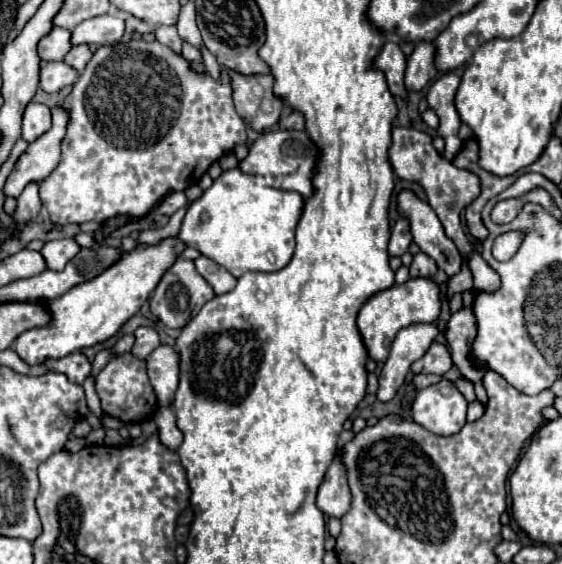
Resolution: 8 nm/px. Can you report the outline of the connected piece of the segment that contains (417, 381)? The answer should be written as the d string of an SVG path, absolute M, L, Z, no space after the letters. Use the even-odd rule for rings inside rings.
M416 374L414 376L414 386L418 388L418 390L422 390L422 388L426 388L426 386L430 386L430 384L436 384L440 380L440 376L436 376L436 374Z

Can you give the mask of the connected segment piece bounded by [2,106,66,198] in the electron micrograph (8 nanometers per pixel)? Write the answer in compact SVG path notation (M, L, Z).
M62 108L52 110L52 128L42 134L38 140L34 140L26 152L18 158L14 170L10 172L6 184L4 184L4 196L18 198L20 192L30 182L42 184L52 170L58 166L60 160L60 140L66 132L66 112Z

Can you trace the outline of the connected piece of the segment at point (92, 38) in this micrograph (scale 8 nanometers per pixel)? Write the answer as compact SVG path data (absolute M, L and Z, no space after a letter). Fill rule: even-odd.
M102 14L84 20L72 30L72 44L118 44L124 36L124 18Z

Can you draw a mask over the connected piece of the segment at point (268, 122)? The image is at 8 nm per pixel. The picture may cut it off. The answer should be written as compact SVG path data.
M226 70L232 86L232 100L238 116L246 126L256 132L264 132L280 120L282 100L272 94L274 78L270 74L244 76L234 70Z

